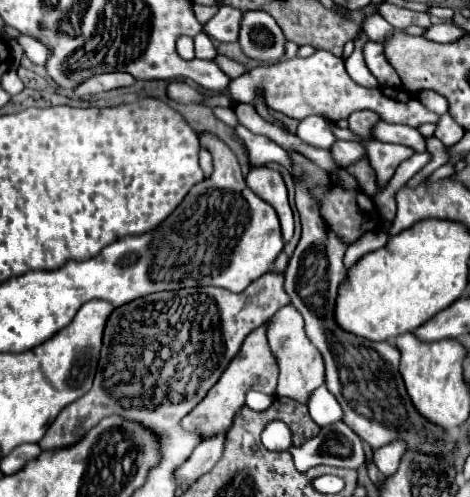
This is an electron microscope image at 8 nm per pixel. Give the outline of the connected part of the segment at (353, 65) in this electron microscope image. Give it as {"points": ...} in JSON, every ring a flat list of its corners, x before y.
{"points":[[355,49,353,55,345,61,345,65,347,65,347,73,351,75,351,79,353,79,355,83,359,83,359,85,363,85,363,87,377,87,377,85,379,85,379,83,375,81,375,77,369,73,369,67,365,65,361,49]]}

